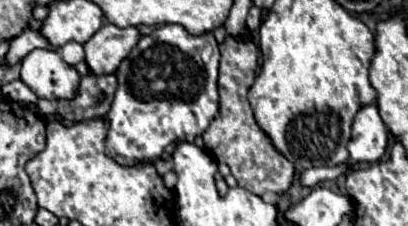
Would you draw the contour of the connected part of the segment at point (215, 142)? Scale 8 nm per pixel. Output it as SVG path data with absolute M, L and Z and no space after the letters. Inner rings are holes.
M226 35L220 43L220 75L218 75L218 93L220 105L218 115L212 119L210 127L202 133L204 147L214 155L218 163L226 163L230 173L236 177L238 185L254 195L264 193L284 193L290 189L296 169L294 165L272 145L270 137L258 127L252 107L248 103L248 89L254 83L258 69L258 47L252 41Z

